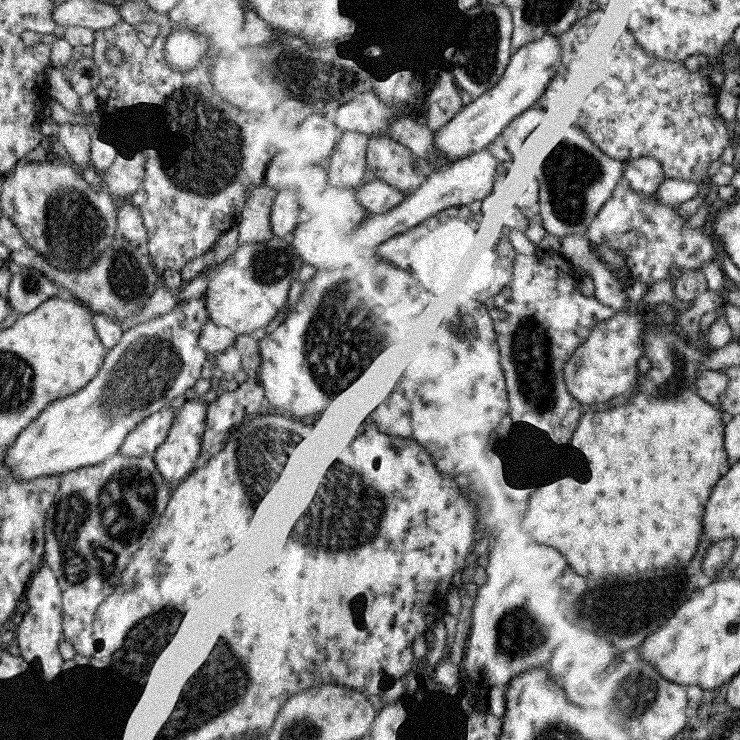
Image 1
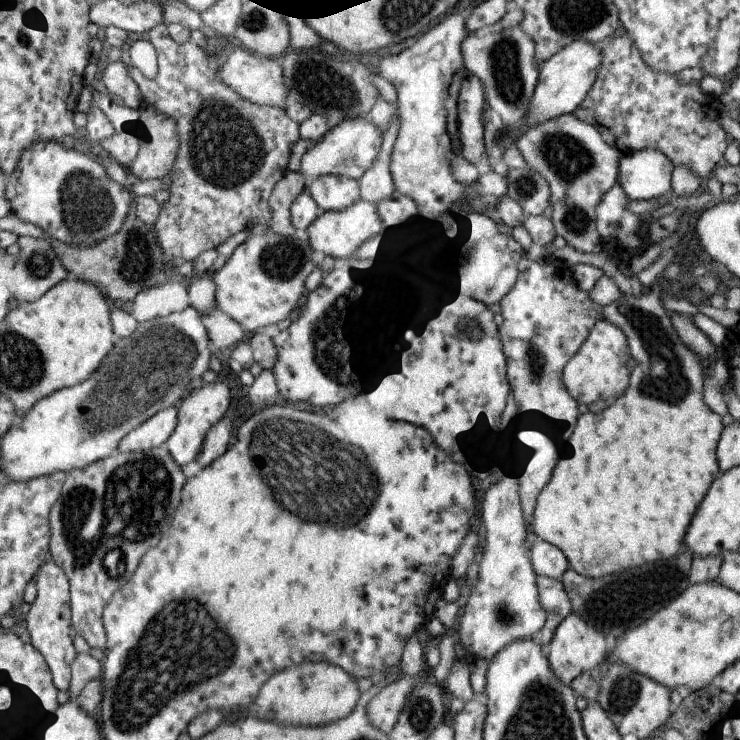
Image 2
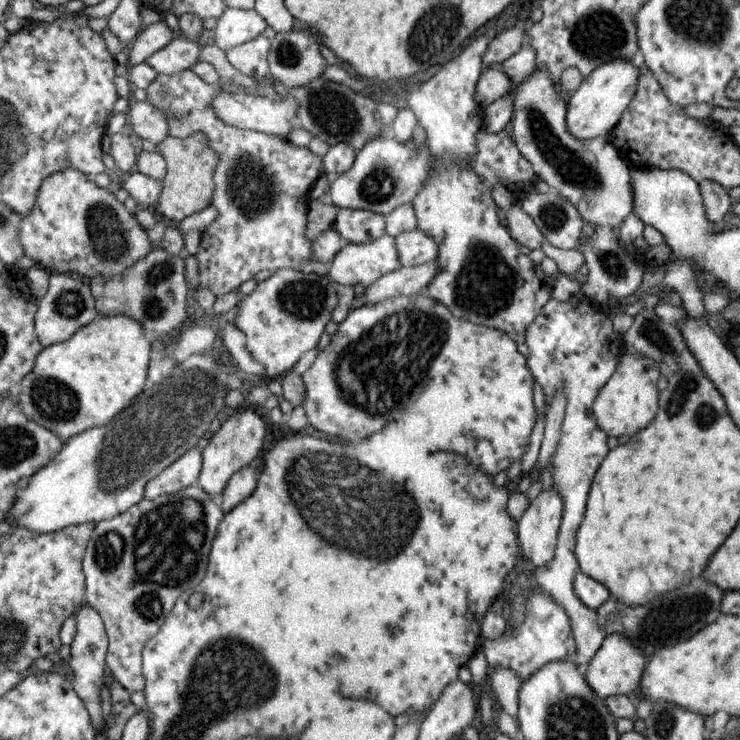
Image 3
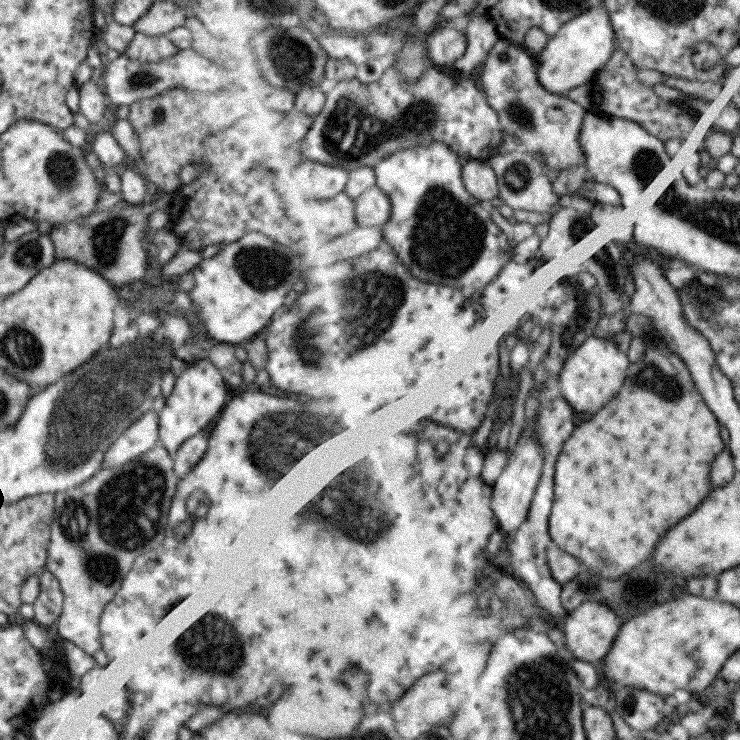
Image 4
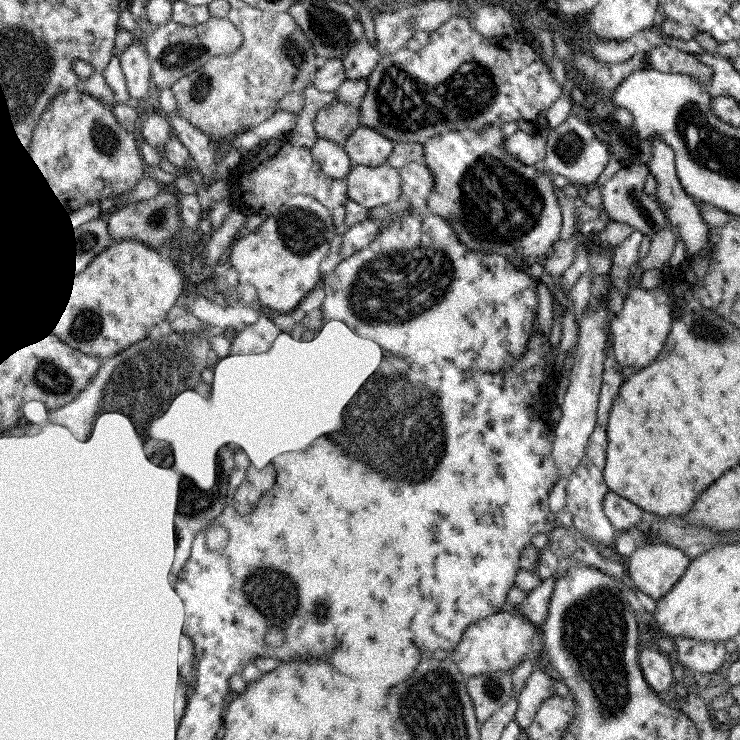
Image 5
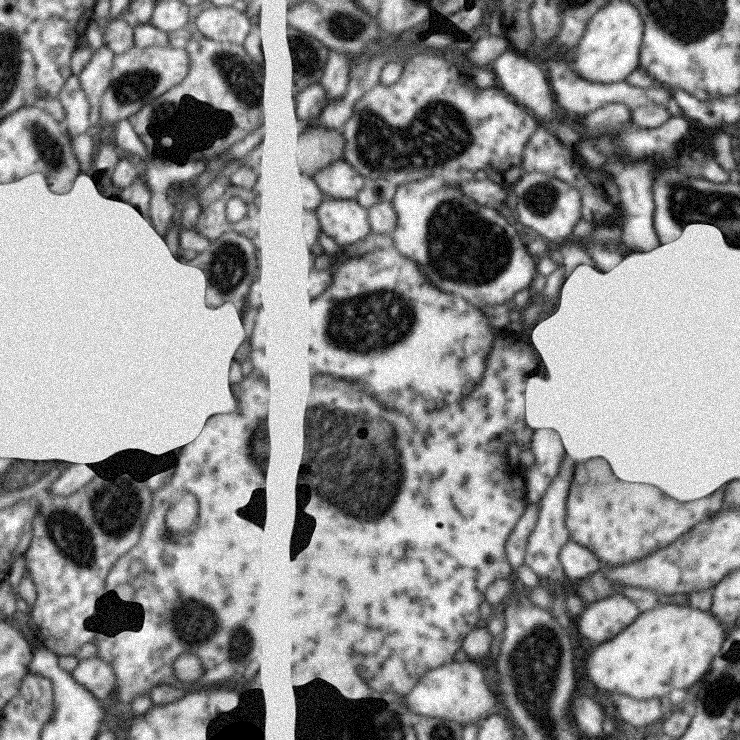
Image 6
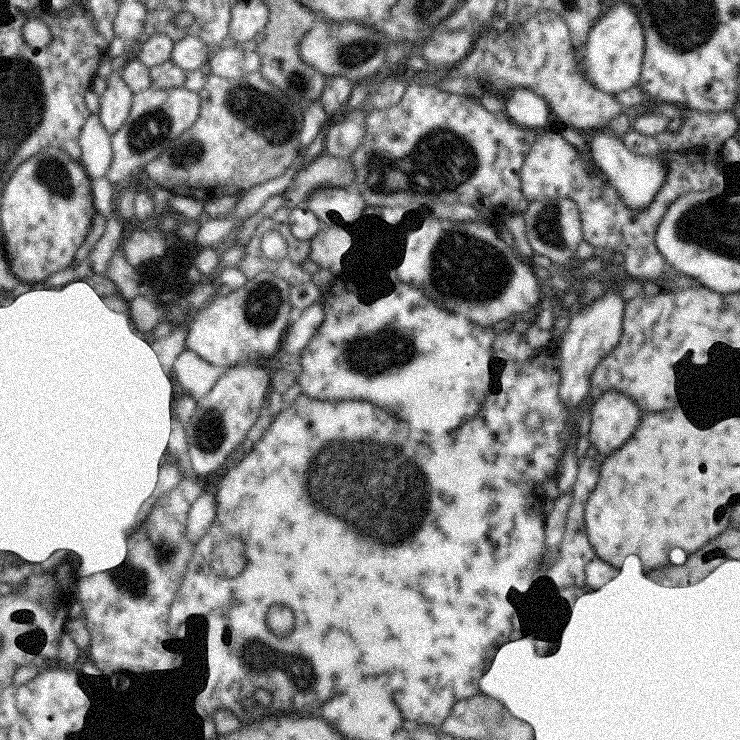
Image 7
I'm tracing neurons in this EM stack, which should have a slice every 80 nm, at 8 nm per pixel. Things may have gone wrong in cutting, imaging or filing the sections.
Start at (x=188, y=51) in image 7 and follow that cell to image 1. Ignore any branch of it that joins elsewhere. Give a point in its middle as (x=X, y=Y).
(x=81, y=11)

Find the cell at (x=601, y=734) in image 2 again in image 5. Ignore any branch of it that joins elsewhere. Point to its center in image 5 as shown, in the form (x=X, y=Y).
(x=656, y=670)

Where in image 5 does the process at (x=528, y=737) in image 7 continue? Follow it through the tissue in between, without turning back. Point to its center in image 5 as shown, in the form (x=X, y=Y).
(x=497, y=644)

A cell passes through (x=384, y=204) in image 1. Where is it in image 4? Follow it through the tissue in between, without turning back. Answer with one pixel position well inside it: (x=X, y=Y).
(x=371, y=209)

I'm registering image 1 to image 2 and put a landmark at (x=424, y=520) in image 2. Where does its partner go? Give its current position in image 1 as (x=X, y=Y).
(x=434, y=539)

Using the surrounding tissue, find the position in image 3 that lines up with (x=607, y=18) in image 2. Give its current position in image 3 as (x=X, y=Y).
(x=630, y=46)

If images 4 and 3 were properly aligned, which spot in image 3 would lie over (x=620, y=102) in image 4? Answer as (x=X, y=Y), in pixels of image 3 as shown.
(x=652, y=140)

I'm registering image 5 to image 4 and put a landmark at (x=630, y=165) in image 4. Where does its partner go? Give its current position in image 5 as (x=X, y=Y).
(x=679, y=122)

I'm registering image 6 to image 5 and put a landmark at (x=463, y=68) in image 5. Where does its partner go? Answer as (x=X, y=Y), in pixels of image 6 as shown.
(x=434, y=110)

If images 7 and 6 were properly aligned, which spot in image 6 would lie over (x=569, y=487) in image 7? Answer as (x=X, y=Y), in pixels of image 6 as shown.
(x=554, y=468)

